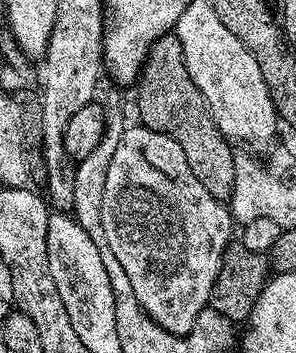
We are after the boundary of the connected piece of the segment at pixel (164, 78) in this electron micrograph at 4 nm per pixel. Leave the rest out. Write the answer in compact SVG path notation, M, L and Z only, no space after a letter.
M174 32L167 33L152 43L147 61L139 73L138 89L138 120L147 128L169 135L177 143L181 143L181 151L185 151L185 159L189 159L193 175L201 179L201 187L205 187L205 191L209 191L213 199L230 202L233 195L236 150L232 142L221 135L203 93L197 91L197 83L189 79L189 67L185 67L185 55Z

